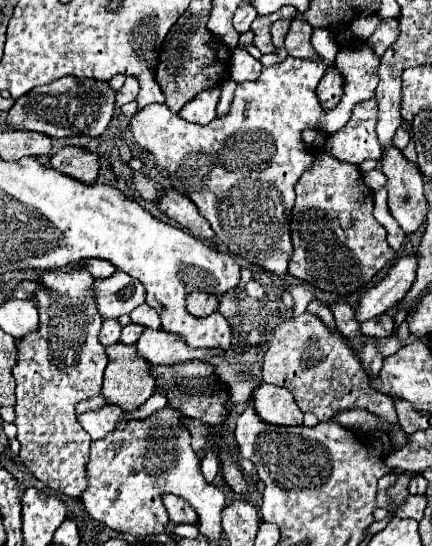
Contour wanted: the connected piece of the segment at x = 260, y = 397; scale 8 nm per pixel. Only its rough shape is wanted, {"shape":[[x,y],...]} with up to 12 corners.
{"shape":[[259,385],[253,399],[263,421],[303,425],[289,389]]}

